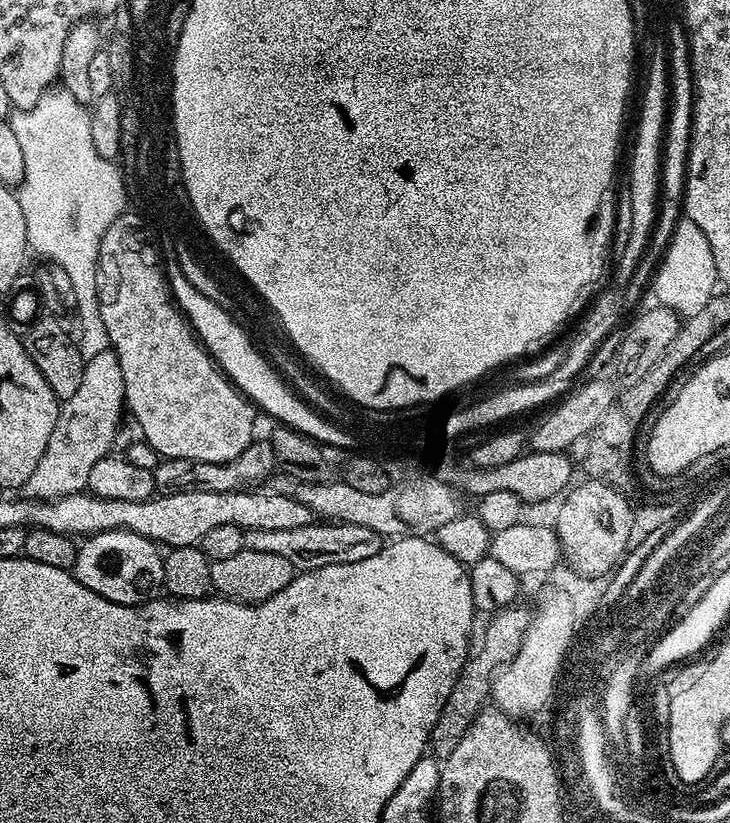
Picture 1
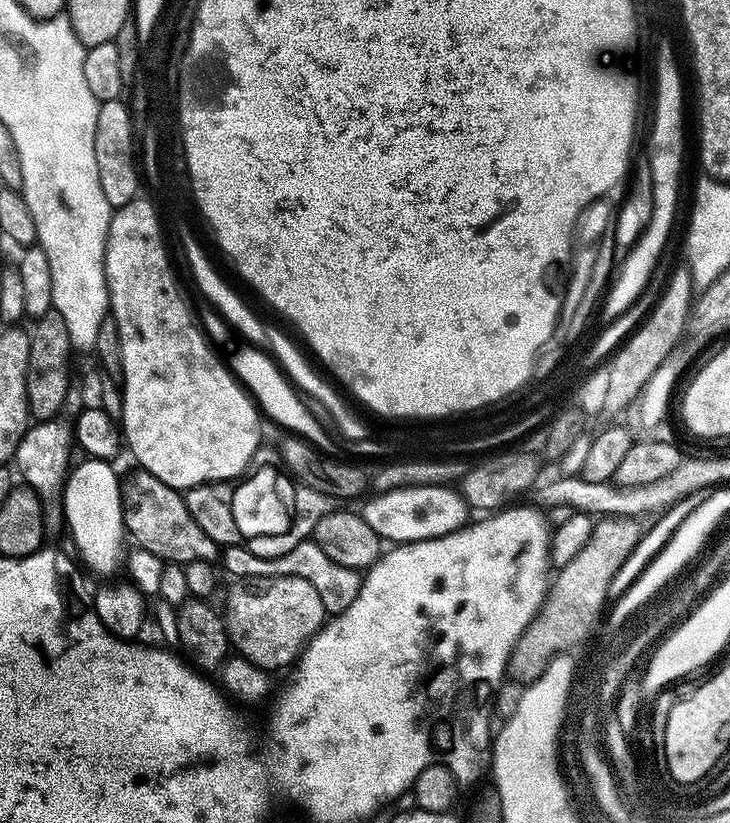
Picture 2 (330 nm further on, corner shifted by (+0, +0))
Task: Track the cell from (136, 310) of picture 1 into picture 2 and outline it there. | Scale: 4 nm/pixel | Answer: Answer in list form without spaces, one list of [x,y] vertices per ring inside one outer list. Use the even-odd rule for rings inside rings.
[[[137,198],[126,206],[115,209],[112,213],[108,241],[106,242],[106,254],[104,255],[104,269],[108,279],[108,302],[110,314],[116,319],[116,325],[120,331],[120,367],[122,369],[122,395],[124,398],[124,414],[122,419],[122,440],[132,451],[135,463],[144,468],[154,478],[162,478],[166,486],[177,490],[187,490],[199,484],[213,484],[216,480],[233,481],[241,475],[253,463],[254,457],[261,447],[260,444],[260,420],[261,413],[251,395],[242,387],[240,381],[231,371],[212,353],[213,345],[206,339],[201,325],[194,319],[180,288],[176,285],[176,276],[172,273],[172,264],[168,261],[168,248],[164,245],[165,229],[161,225],[161,219],[156,217],[148,198]]]

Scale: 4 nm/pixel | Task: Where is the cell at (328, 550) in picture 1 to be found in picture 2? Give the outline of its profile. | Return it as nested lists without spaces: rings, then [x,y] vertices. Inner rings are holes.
[[[309,538],[298,542],[294,550],[286,550],[275,554],[276,556],[259,556],[252,552],[251,547],[243,544],[229,544],[223,549],[222,560],[224,556],[224,568],[236,580],[245,580],[246,578],[266,578],[267,576],[293,576],[294,578],[306,578],[314,590],[318,590],[318,595],[322,597],[322,606],[329,617],[334,617],[354,598],[358,598],[358,590],[362,579],[361,573],[355,568],[338,566],[338,562],[333,562],[330,557],[322,551],[322,546],[318,546],[316,541]]]

